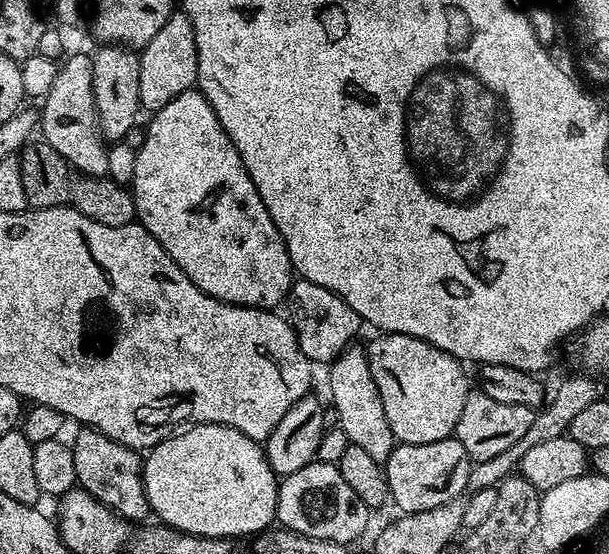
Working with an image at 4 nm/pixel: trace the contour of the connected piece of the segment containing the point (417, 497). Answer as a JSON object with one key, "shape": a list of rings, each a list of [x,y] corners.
{"shape":[[[445,437],[436,443],[416,443],[415,445],[395,444],[392,455],[384,463],[386,470],[386,482],[390,488],[393,504],[398,504],[403,514],[431,511],[448,503],[453,497],[465,494],[465,485],[468,483],[468,475],[472,462],[468,451],[464,451],[464,443],[460,443],[457,437]]]}

